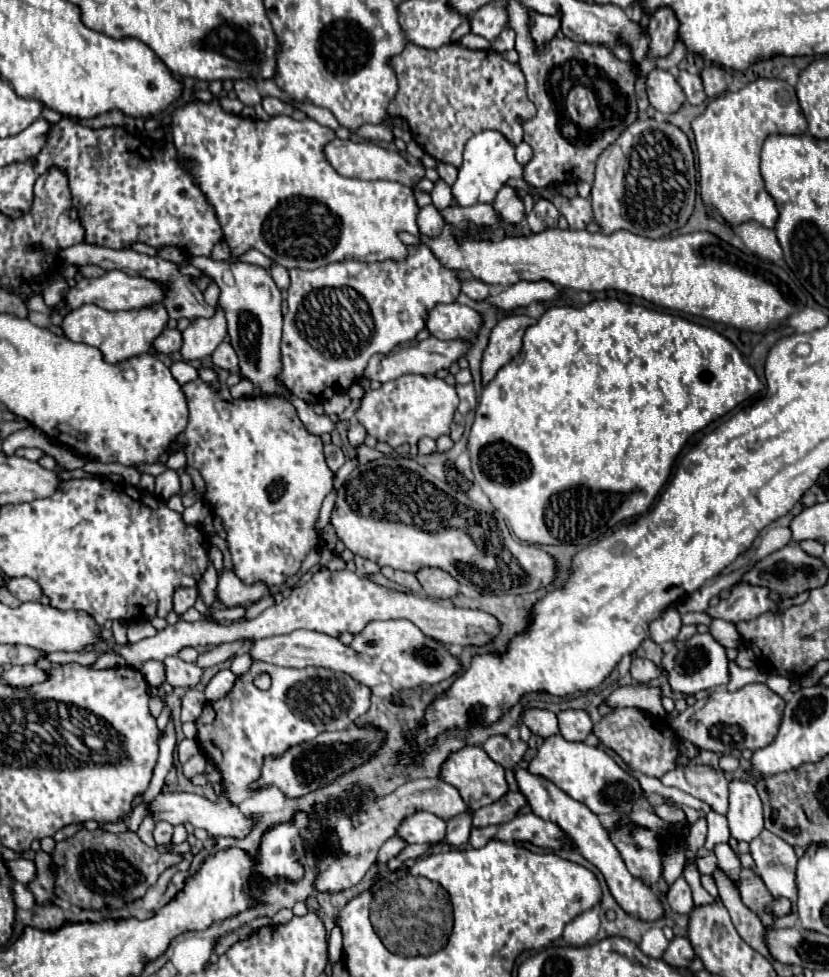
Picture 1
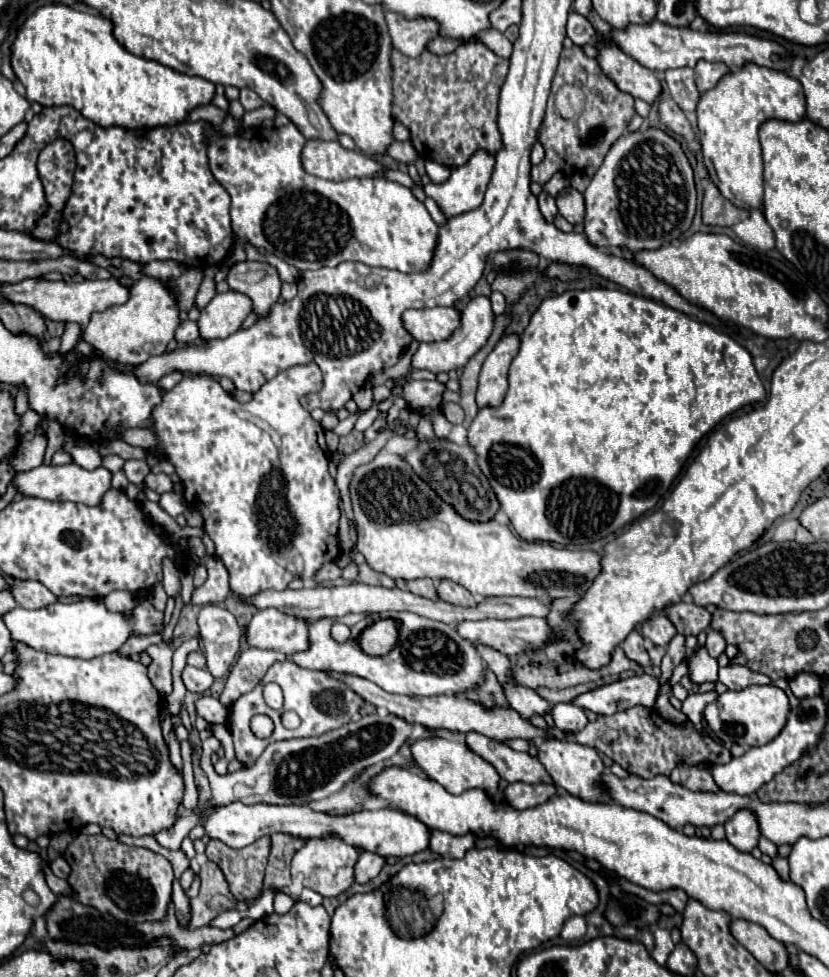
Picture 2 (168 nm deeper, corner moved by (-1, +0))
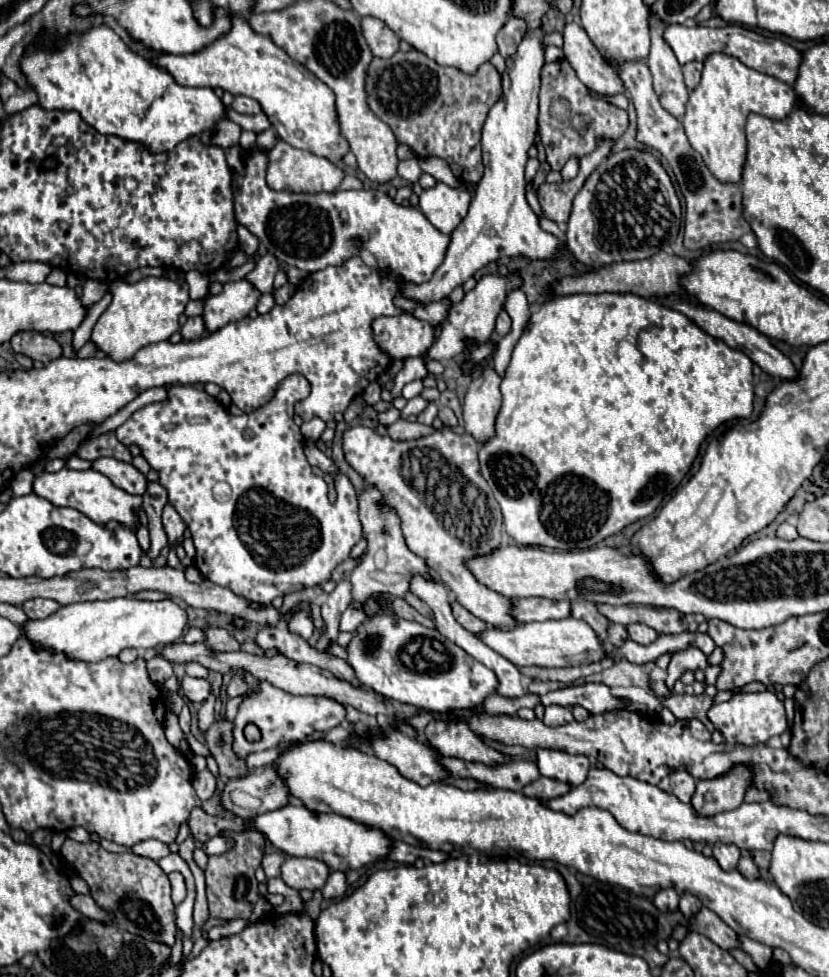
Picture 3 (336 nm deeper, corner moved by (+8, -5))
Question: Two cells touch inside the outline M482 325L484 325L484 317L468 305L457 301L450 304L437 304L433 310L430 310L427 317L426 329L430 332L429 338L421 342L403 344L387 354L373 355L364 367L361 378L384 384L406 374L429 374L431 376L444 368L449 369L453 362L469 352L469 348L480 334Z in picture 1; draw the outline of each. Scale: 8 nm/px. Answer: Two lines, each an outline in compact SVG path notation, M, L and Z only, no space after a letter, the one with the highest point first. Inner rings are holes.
M457 301L450 304L437 304L430 310L426 329L439 340L462 340L475 343L484 325L484 317L468 305Z
M430 335L429 338L421 342L414 341L403 344L403 346L393 349L390 353L373 355L364 367L361 378L384 384L406 374L435 375L439 370L449 369L453 362L458 361L462 356L464 357L469 352L471 345L471 343L462 340L439 340Z

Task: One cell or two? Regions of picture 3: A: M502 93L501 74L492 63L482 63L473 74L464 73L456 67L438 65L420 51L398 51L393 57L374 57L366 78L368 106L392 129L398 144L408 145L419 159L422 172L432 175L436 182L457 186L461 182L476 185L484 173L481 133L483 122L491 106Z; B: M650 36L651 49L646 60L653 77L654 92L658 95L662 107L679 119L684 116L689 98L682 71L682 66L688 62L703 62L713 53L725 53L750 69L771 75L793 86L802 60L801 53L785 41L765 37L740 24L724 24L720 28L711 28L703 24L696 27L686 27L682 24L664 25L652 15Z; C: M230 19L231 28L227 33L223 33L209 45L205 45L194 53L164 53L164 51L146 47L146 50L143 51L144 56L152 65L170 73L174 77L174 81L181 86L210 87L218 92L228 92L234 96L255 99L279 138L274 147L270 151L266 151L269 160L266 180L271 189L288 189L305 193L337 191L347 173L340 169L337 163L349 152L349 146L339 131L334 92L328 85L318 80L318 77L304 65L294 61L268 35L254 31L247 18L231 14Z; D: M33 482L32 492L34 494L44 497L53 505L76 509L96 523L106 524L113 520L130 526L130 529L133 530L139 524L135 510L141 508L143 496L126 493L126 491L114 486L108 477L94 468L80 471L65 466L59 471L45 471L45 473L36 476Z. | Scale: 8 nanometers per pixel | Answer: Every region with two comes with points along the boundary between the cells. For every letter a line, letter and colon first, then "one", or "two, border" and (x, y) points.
A: two, border (419, 159), (438, 156), (447, 164), (452, 174), (460, 182)
B: two, border (667, 25), (662, 30), (662, 39), (671, 48), (675, 59), (681, 66)
C: two, border (279, 139), (281, 138), (298, 148), (325, 156), (336, 164)
D: one

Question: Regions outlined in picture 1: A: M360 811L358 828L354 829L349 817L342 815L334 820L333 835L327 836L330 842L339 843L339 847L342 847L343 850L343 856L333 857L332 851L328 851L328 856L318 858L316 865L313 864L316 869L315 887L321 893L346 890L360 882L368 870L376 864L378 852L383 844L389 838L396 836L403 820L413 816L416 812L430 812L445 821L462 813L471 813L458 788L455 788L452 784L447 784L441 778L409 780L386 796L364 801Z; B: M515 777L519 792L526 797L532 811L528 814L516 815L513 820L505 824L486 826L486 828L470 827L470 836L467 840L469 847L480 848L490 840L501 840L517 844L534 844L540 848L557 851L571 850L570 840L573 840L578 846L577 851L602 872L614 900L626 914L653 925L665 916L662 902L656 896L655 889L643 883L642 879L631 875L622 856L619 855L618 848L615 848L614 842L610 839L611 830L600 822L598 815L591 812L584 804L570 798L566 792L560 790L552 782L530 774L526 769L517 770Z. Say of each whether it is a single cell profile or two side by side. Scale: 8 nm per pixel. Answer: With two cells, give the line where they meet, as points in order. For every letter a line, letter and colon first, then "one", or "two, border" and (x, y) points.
A: one
B: two, border (531, 812), (543, 819), (553, 821), (571, 839)

